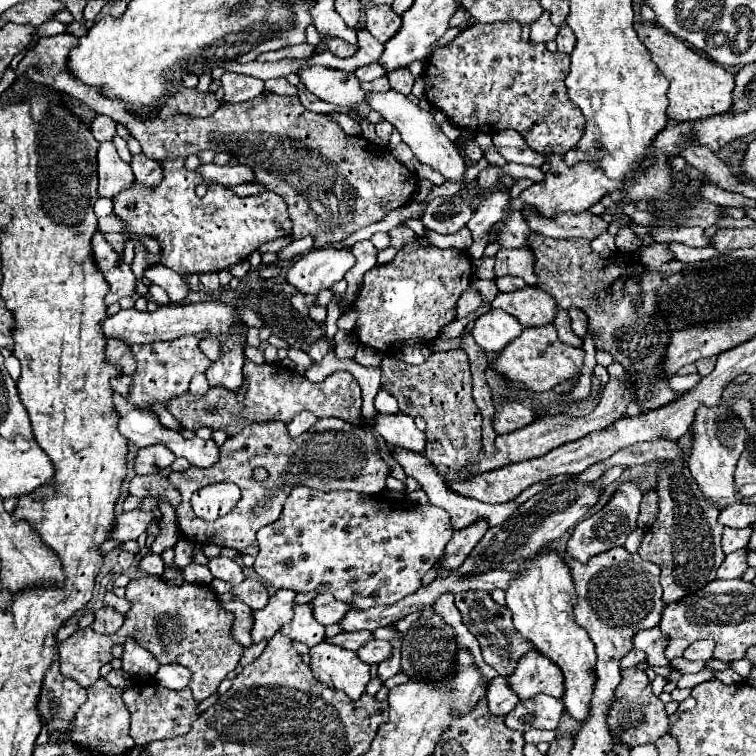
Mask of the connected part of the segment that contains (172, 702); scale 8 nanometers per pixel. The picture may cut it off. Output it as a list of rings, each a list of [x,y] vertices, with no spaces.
[[[133,680],[133,684],[123,690],[123,702],[127,702],[127,708],[131,712],[131,730],[135,730],[135,744],[183,736],[191,730],[191,724],[201,716],[199,702],[191,696],[191,688],[167,690],[155,680]]]

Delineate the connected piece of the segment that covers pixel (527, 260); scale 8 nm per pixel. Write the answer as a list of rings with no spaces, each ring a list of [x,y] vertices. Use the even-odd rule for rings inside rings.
[[[501,248],[495,256],[494,271],[496,275],[504,276],[507,273],[515,276],[523,276],[527,284],[535,286],[535,274],[533,274],[533,254],[529,248]]]

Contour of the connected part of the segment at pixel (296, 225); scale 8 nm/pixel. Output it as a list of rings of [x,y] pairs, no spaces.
[[[57,34],[57,36],[45,36],[39,38],[33,48],[29,48],[23,56],[23,60],[17,66],[17,76],[29,76],[31,82],[53,86],[55,90],[67,92],[69,96],[81,100],[91,110],[111,116],[115,122],[123,124],[133,138],[139,140],[143,152],[147,158],[163,162],[165,158],[187,158],[191,154],[197,154],[201,150],[213,150],[213,152],[229,152],[239,160],[239,164],[253,168],[255,182],[265,186],[267,190],[279,194],[283,200],[287,200],[289,216],[293,220],[293,232],[291,238],[303,238],[311,236],[315,240],[315,248],[323,248],[325,244],[335,244],[345,238],[349,238],[353,232],[379,222],[385,218],[391,210],[397,210],[413,200],[415,188],[417,188],[417,176],[407,170],[385,146],[379,146],[375,142],[365,140],[363,136],[349,136],[341,130],[339,124],[335,124],[327,114],[315,114],[303,108],[299,96],[279,96],[273,92],[263,92],[261,96],[239,102],[239,104],[223,104],[211,118],[165,118],[165,120],[139,120],[129,110],[123,110],[123,102],[111,102],[107,98],[99,98],[95,90],[87,90],[87,84],[71,80],[67,74],[67,54],[71,46],[75,46],[77,38],[73,34]]]

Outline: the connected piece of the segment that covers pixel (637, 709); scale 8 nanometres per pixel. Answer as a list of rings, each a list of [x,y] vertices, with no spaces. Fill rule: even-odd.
[[[627,668],[621,674],[623,674],[623,680],[615,690],[615,702],[613,702],[611,710],[609,710],[607,722],[611,722],[611,730],[621,742],[625,742],[629,746],[651,744],[651,742],[655,742],[659,736],[663,736],[667,732],[669,718],[665,714],[665,704],[649,690],[649,678],[647,678],[647,674],[643,670]],[[625,718],[631,718],[631,720],[627,722]]]

